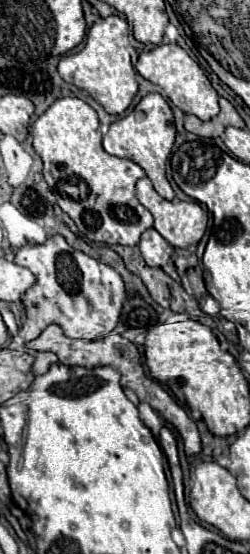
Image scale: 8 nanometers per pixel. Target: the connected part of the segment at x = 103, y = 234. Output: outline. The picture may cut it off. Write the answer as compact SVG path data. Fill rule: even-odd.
M62 97L56 99L32 125L34 137L34 151L44 161L44 179L52 193L60 199L56 203L70 219L76 223L78 231L90 239L92 243L106 243L106 245L138 245L140 235L154 225L152 213L136 199L136 181L146 177L144 169L134 161L112 157L102 147L102 133L96 111L78 97Z

